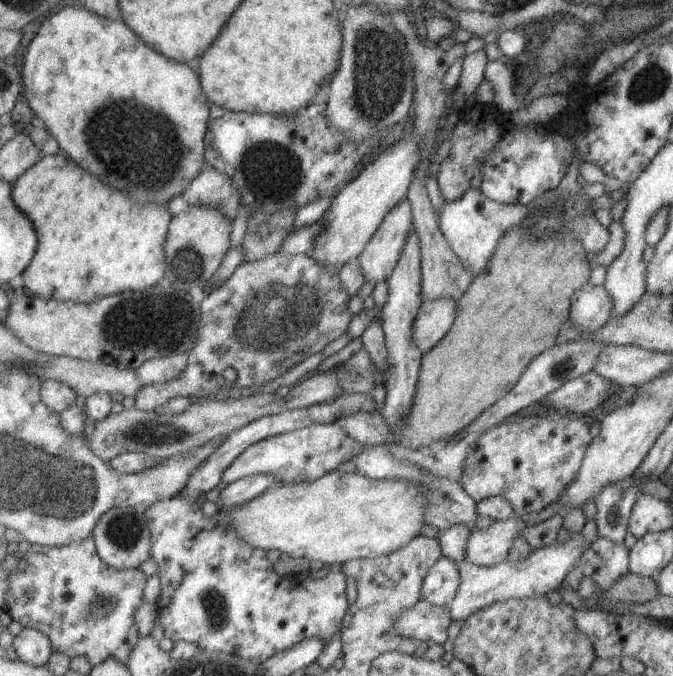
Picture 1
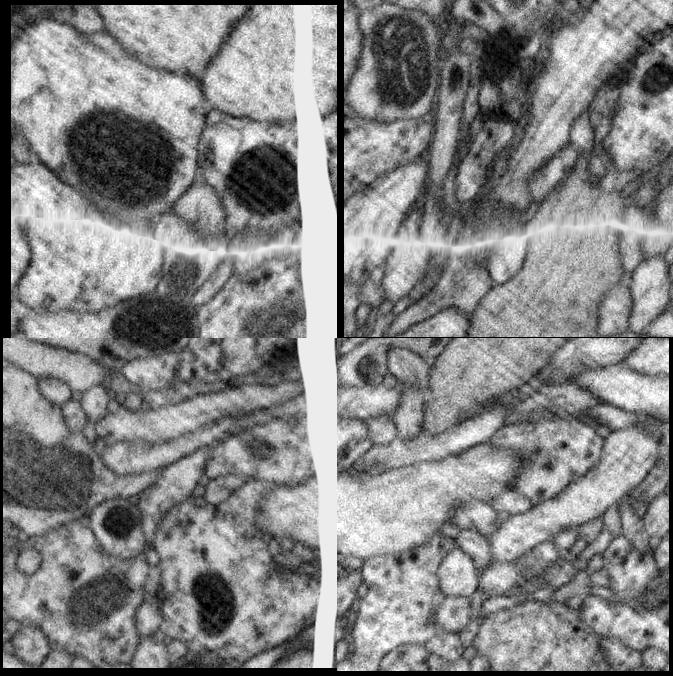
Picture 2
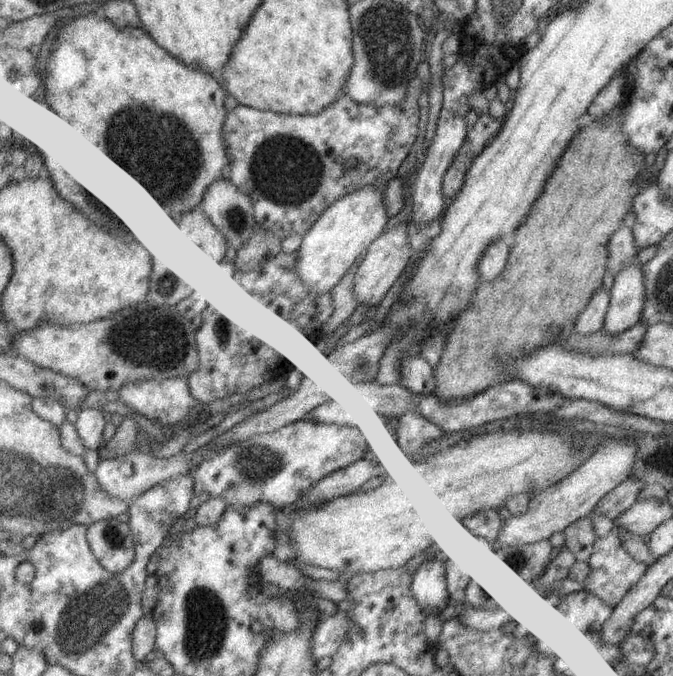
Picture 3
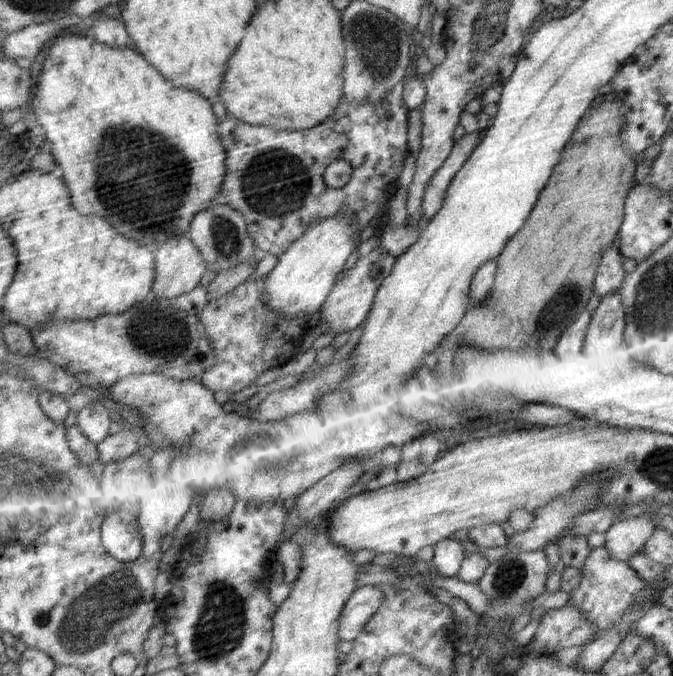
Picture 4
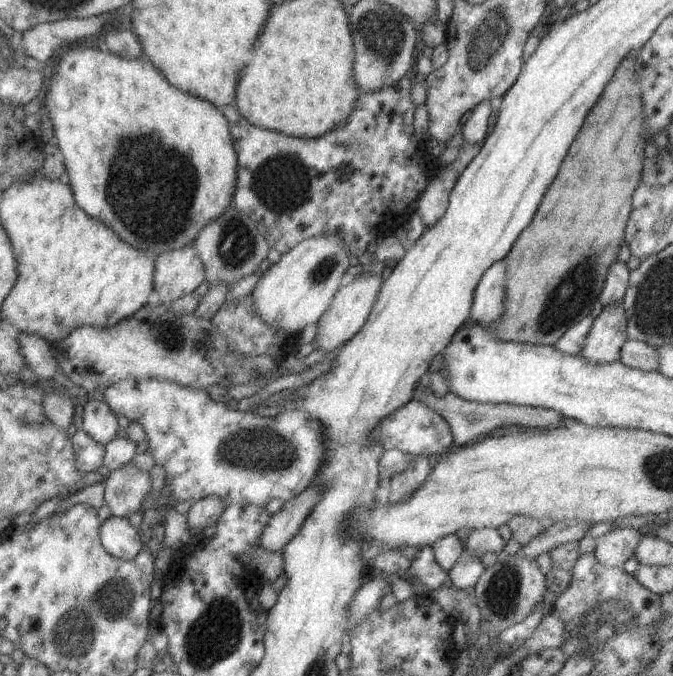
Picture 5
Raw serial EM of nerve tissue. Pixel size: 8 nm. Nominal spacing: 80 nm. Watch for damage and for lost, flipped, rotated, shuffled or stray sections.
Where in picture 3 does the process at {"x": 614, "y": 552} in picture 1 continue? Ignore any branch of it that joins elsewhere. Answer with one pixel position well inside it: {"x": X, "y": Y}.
{"x": 613, "y": 572}

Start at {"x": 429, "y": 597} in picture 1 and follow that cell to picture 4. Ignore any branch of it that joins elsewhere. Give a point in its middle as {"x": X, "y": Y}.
{"x": 448, "y": 555}

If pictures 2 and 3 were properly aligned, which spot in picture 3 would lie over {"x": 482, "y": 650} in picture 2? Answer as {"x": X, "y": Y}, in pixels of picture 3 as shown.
{"x": 452, "y": 667}

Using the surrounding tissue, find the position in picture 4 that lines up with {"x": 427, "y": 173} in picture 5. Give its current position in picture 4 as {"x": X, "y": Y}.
{"x": 422, "y": 174}

